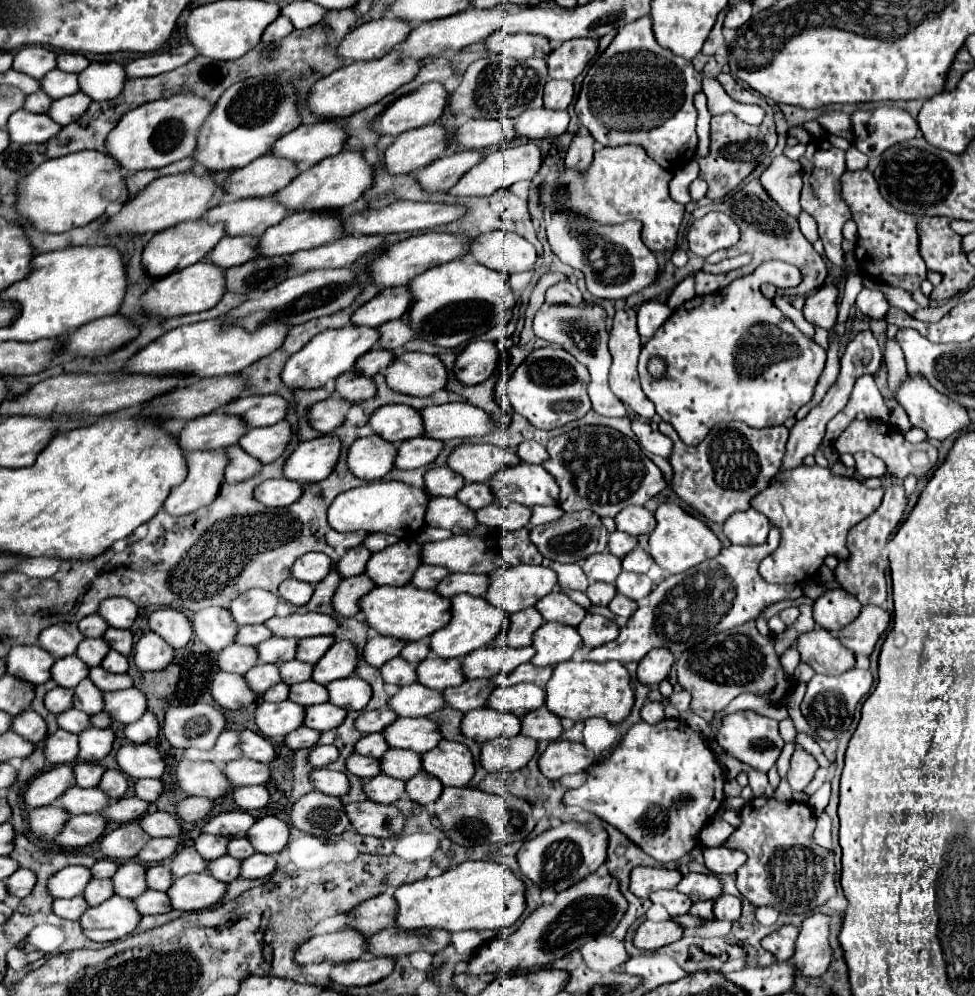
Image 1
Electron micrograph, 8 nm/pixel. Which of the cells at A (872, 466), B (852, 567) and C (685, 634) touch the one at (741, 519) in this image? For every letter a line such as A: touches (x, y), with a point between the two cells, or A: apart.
A: apart
B: apart
C: touches (753, 544)

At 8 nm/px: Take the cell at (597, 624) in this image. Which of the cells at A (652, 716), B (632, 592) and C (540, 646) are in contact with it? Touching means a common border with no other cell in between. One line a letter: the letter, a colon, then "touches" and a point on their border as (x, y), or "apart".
A: apart
B: apart
C: touches (580, 636)

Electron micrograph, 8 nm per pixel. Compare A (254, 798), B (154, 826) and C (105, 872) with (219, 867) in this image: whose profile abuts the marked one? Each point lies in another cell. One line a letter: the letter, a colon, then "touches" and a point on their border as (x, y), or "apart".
A: apart
B: apart
C: apart

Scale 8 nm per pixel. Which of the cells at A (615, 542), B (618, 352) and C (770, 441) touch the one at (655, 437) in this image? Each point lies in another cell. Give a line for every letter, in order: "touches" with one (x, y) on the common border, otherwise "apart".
A: apart
B: touches (641, 418)
C: touches (668, 438)

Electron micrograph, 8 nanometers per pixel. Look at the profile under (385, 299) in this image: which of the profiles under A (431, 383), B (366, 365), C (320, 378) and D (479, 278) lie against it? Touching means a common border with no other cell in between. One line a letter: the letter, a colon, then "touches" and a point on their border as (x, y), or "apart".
A: apart
B: apart
C: touches (363, 325)
D: touches (410, 301)

